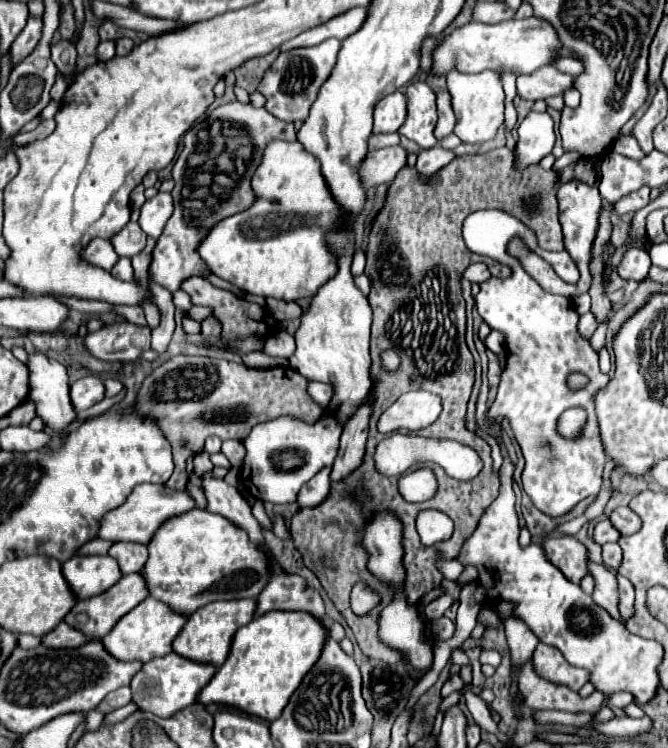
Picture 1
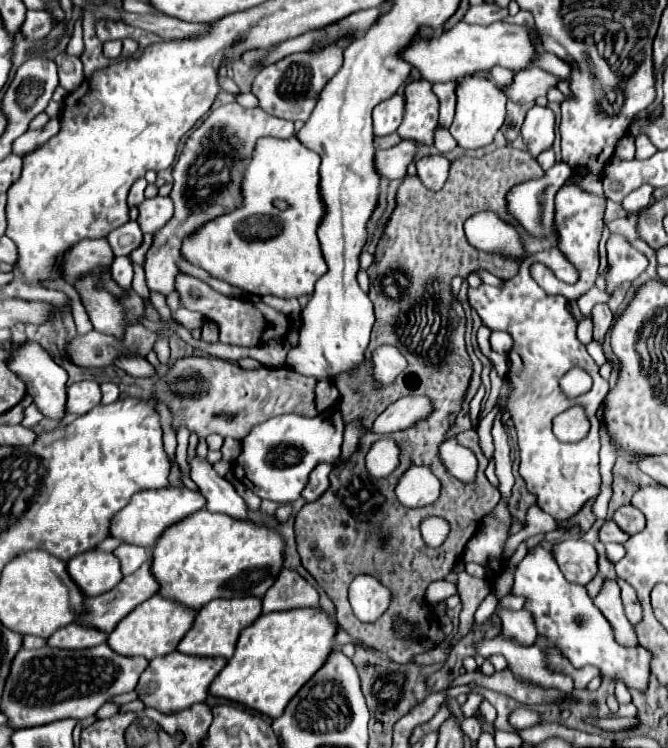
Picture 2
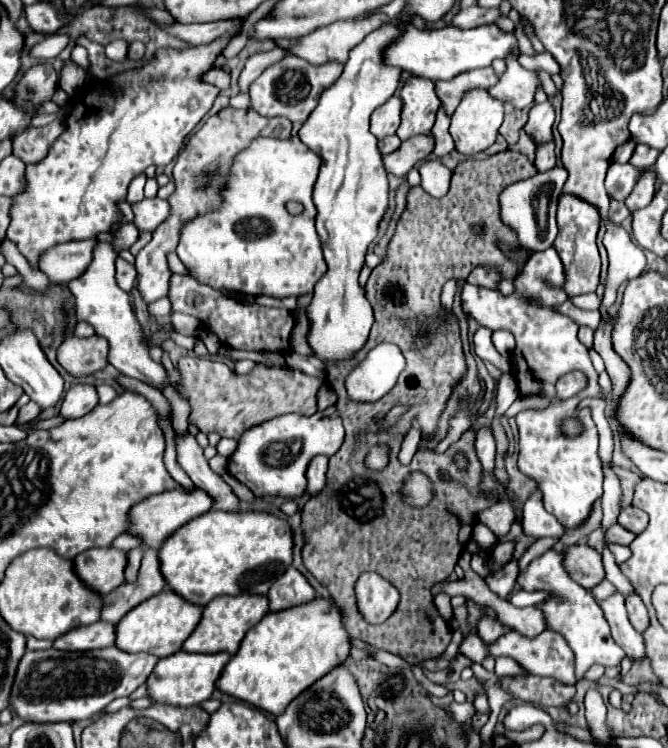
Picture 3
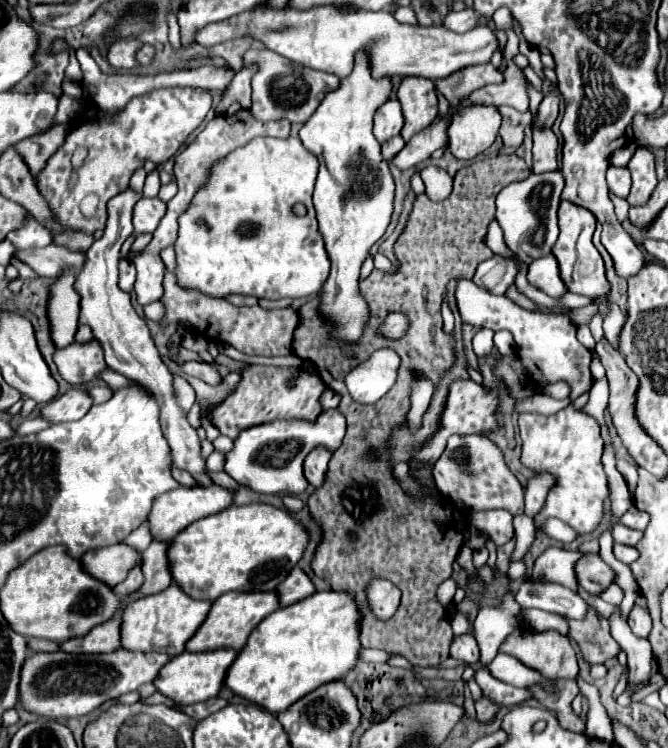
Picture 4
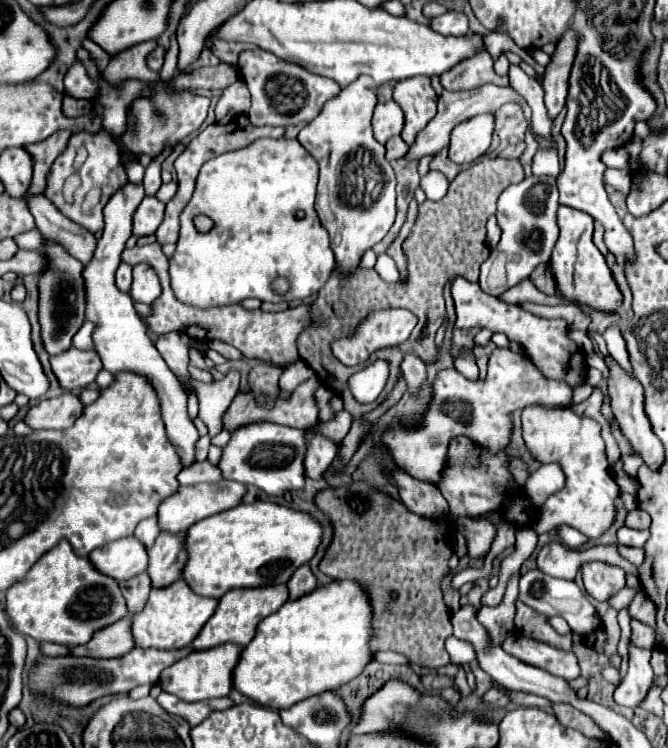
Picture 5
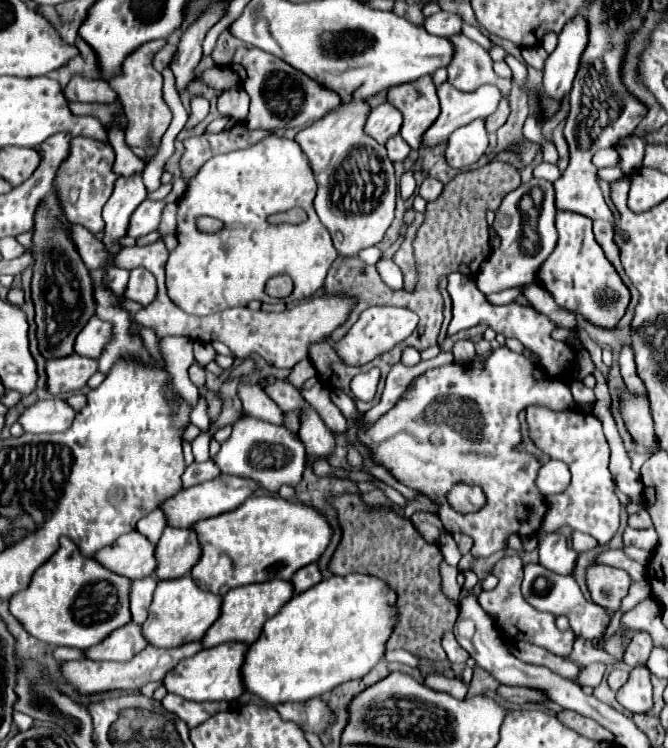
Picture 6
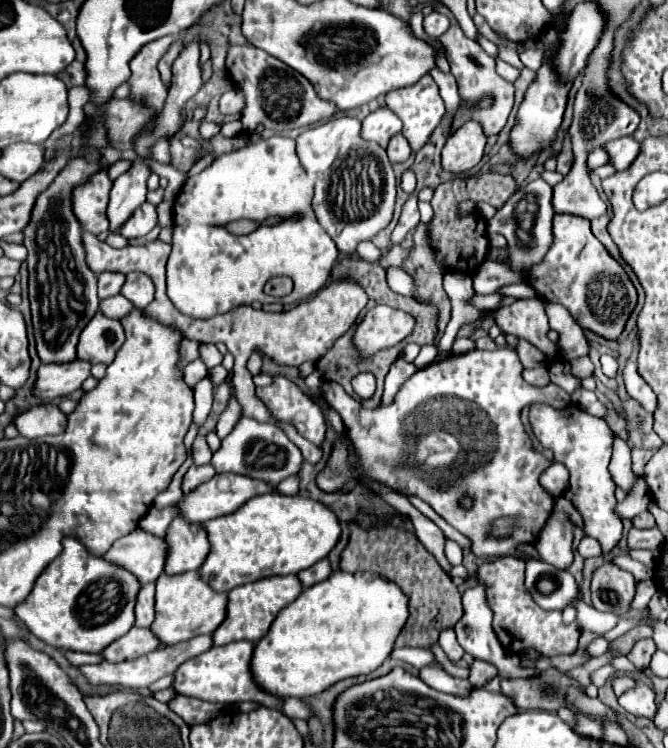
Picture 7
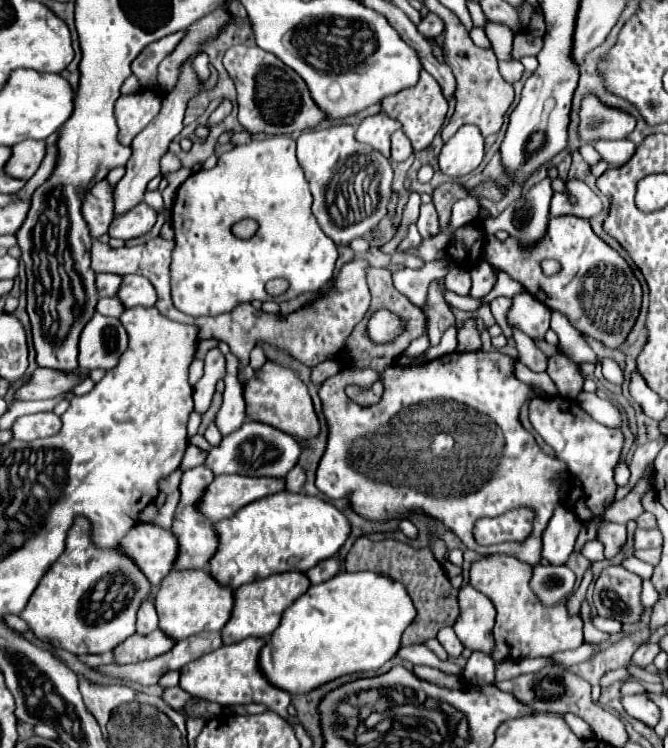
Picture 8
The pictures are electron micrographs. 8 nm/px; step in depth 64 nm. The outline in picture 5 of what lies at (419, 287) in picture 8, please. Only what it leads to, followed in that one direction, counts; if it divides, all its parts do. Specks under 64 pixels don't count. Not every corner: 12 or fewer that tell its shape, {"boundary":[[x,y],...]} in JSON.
{"boundary":[[380,254],[376,272],[386,282],[396,282],[400,272],[388,254]]}

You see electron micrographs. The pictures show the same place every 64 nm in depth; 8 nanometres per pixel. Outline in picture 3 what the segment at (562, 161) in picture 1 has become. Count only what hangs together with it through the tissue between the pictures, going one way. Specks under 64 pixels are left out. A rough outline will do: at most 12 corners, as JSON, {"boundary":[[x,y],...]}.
{"boundary":[[562,166],[500,194],[500,220],[532,252],[556,240]]}

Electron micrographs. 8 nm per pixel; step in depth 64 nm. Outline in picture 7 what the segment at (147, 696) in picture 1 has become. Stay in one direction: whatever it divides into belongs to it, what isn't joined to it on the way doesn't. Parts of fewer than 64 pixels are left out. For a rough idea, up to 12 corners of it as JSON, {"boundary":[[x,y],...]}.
{"boundary":[[254,642],[214,646],[174,672],[176,692],[220,704],[284,700],[252,678]]}

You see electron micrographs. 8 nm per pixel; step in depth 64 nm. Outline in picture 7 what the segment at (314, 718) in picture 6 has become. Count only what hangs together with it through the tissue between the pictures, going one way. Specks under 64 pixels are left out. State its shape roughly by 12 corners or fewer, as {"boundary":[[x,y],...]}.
{"boundary":[[298,698],[284,702],[284,714],[288,718],[308,720],[312,710]]}

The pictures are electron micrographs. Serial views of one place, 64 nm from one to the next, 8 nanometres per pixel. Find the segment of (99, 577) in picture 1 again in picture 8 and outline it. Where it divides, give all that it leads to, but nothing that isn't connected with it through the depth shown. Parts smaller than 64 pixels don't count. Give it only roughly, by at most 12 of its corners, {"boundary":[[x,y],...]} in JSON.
{"boundary":[[136,524],[120,542],[156,588],[174,568],[178,540]]}

